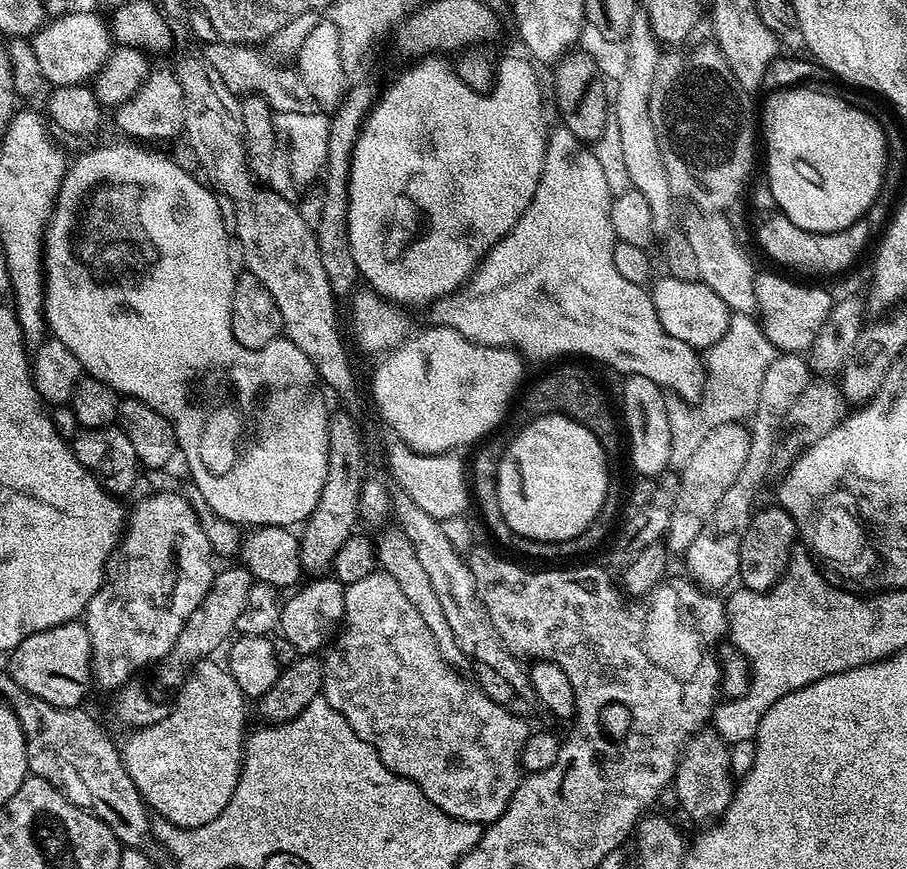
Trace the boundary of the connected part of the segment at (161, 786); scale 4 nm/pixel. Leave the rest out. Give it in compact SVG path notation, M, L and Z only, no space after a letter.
M207 658L198 661L191 667L183 684L180 685L176 700L171 701L172 709L170 716L157 722L152 726L133 731L129 740L122 744L122 755L124 765L126 766L126 774L130 774L130 778L134 782L134 786L140 792L140 797L144 799L144 803L159 819L168 820L174 826L179 828L197 828L198 826L206 826L210 822L214 822L214 818L218 818L218 814L222 814L222 810L226 810L226 806L230 802L230 798L236 789L236 783L240 777L240 762L244 759L244 746L246 743L246 731L244 732L244 703L246 697L244 692L239 688L238 682L234 680L229 669L223 663L215 664L215 659Z

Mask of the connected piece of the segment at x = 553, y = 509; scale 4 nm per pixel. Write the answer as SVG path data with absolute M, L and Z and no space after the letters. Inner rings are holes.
M537 416L521 428L524 429L512 441L507 441L504 457L500 460L496 480L502 518L506 518L510 530L528 540L573 540L590 526L590 522L594 522L594 518L609 499L609 453L597 436L586 430L586 426L565 416Z

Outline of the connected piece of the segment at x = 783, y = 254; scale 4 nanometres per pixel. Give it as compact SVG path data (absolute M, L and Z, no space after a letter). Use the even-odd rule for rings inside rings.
M760 182L760 185L752 192L752 212L756 215L756 240L760 243L760 248L773 260L781 269L793 268L796 272L809 272L812 276L832 276L835 272L844 272L860 255L864 252L864 247L868 244L868 239L872 235L879 233L881 229L888 224L890 219L890 207L884 201L884 198L873 199L870 210L864 212L862 218L858 218L850 226L846 226L837 232L811 232L810 230L802 230L798 226L794 226L794 222L790 218L786 218L786 214L779 210L774 210L772 203L772 192L768 189L767 183Z

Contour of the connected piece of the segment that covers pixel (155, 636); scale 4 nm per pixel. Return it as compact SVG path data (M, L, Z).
M156 492L137 502L126 516L126 527L120 543L112 551L104 569L104 584L90 598L82 623L92 643L92 679L95 687L115 693L143 668L151 669L166 658L182 631L186 620L206 598L214 577L214 553L206 530L202 530L198 514L187 495Z

